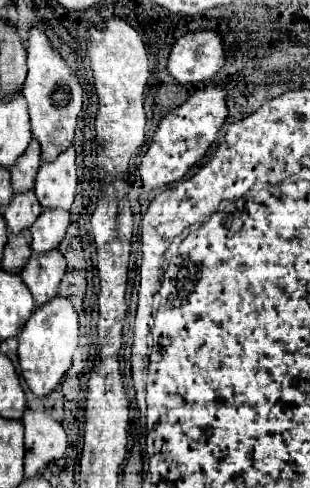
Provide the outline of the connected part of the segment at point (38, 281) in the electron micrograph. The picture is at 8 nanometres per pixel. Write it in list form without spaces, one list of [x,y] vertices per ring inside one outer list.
[[[58,248],[52,252],[36,254],[32,252],[28,264],[20,270],[22,280],[28,284],[36,304],[48,302],[58,292],[58,284],[66,272],[66,260]]]

